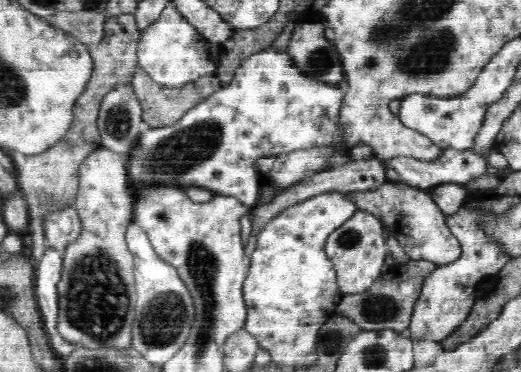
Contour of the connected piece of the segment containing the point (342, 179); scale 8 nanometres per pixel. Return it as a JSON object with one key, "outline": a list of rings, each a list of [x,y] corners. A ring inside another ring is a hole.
{"outline":[[[377,157],[361,159],[360,161],[350,162],[347,166],[336,167],[335,170],[322,170],[310,176],[306,180],[302,180],[296,185],[290,186],[274,197],[270,203],[266,205],[255,206],[251,209],[252,213],[252,228],[249,231],[247,242],[244,244],[244,257],[250,260],[251,255],[255,251],[256,244],[258,243],[259,231],[271,221],[275,215],[278,215],[285,207],[298,203],[299,201],[320,195],[324,192],[329,193],[346,193],[356,191],[370,191],[374,188],[380,188],[382,184],[387,183],[386,167]]]}

